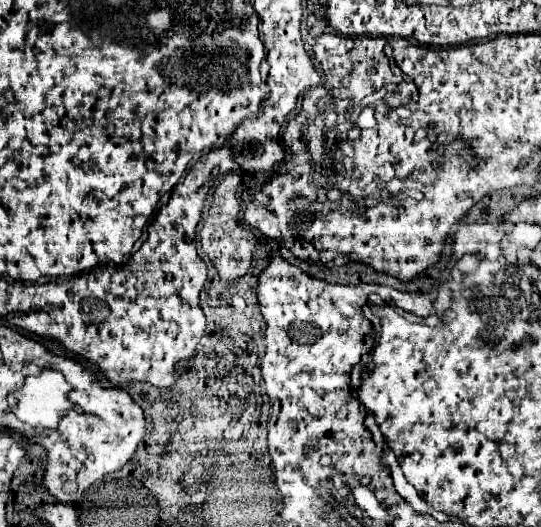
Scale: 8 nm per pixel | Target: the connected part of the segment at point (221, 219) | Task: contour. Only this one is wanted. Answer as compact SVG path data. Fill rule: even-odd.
M231 172L225 176L225 180L215 188L215 194L211 198L211 206L205 212L203 228L201 228L201 244L203 252L207 252L209 260L217 268L223 282L237 282L245 276L245 272L251 266L253 260L253 248L255 248L255 236L251 230L243 228L239 224L239 210L241 204L237 200L237 188L241 184L239 172Z

